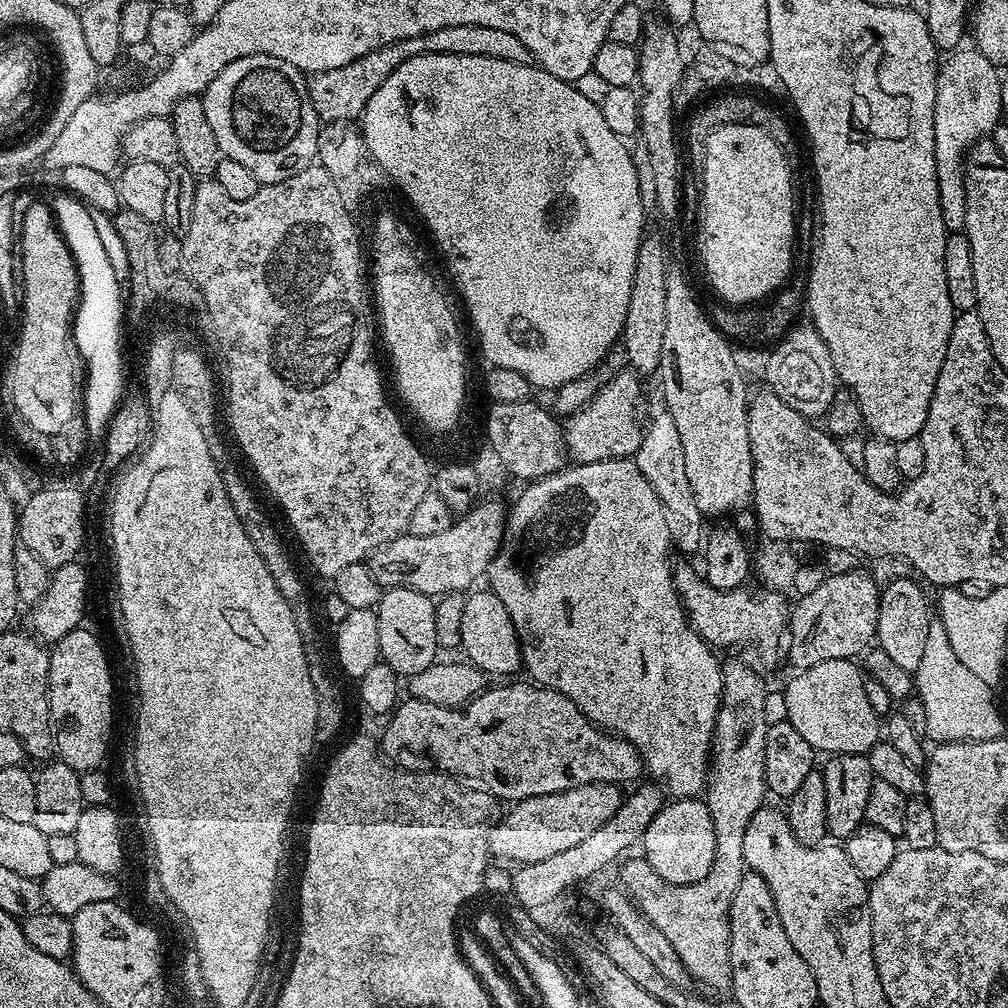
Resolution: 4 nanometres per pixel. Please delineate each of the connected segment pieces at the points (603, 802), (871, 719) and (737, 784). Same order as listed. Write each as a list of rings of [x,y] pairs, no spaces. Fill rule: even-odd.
[[[599,783],[519,800],[498,824],[489,827],[488,851],[495,859],[519,865],[548,860],[558,852],[578,846],[578,842],[594,834],[602,822],[614,818],[621,799],[622,792],[617,785]]]
[[[831,660],[818,662],[814,666],[797,671],[796,677],[783,689],[786,698],[786,714],[788,723],[810,742],[810,746],[820,754],[858,754],[865,755],[882,740],[882,720],[870,706],[870,698],[866,698],[865,677],[859,667],[855,668],[852,660]]]
[[[724,660],[724,689],[720,699],[720,709],[716,715],[716,729],[712,732],[712,751],[706,777],[706,803],[714,822],[714,866],[710,866],[710,874],[693,884],[667,884],[643,859],[625,859],[619,865],[620,880],[623,891],[627,892],[632,903],[640,913],[651,922],[662,934],[666,934],[666,942],[674,946],[674,954],[682,962],[682,966],[693,981],[705,984],[708,988],[732,987],[732,963],[730,962],[730,902],[742,883],[746,871],[744,863],[744,835],[746,826],[750,826],[750,818],[759,808],[765,807],[766,789],[764,771],[766,770],[766,734],[768,723],[762,714],[762,702],[766,685],[764,680],[744,660]]]

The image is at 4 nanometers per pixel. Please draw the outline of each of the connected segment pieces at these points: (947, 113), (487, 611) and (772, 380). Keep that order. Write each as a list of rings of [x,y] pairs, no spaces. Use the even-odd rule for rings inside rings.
[[[956,50],[947,57],[948,60],[939,65],[936,74],[936,101],[934,102],[934,162],[938,170],[938,202],[942,206],[942,222],[949,233],[961,231],[966,222],[966,186],[964,185],[964,161],[968,155],[969,148],[976,143],[977,140],[983,140],[996,129],[996,125],[1001,123],[1002,113],[1005,111],[1002,106],[1002,77],[999,76],[997,65],[988,61],[979,50],[971,50],[972,52],[964,52],[965,50]]]
[[[472,590],[464,596],[464,609],[462,610],[462,634],[460,635],[460,648],[465,652],[467,663],[473,664],[481,672],[492,676],[512,676],[522,668],[522,649],[520,639],[516,633],[514,622],[510,614],[506,614],[506,606],[491,590],[476,592]]]
[[[811,326],[800,327],[789,328],[787,334],[769,351],[773,352],[764,364],[764,380],[768,383],[765,385],[777,398],[786,402],[790,410],[798,410],[798,414],[809,418],[823,417],[838,391],[834,362],[818,330]]]

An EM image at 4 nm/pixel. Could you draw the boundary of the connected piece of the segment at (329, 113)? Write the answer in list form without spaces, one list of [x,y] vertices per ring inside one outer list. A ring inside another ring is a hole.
[[[459,24],[446,26],[442,30],[423,32],[398,42],[390,42],[362,58],[350,62],[346,66],[338,66],[338,70],[326,70],[307,77],[308,96],[317,116],[324,122],[352,122],[363,117],[364,108],[374,98],[378,86],[394,74],[394,70],[402,62],[410,58],[418,58],[422,54],[462,54],[478,58],[502,58],[502,62],[533,63],[530,50],[522,46],[522,41],[507,30],[498,30],[494,26],[474,26]],[[356,116],[356,117],[355,117]]]

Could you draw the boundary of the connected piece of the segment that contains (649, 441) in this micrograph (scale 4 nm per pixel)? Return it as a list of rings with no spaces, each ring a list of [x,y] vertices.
[[[666,410],[659,411],[645,421],[642,442],[636,451],[634,463],[663,504],[675,549],[679,553],[697,555],[703,547],[704,517],[698,510],[689,479],[686,478],[686,458],[683,457],[682,438],[679,437],[674,418]]]

